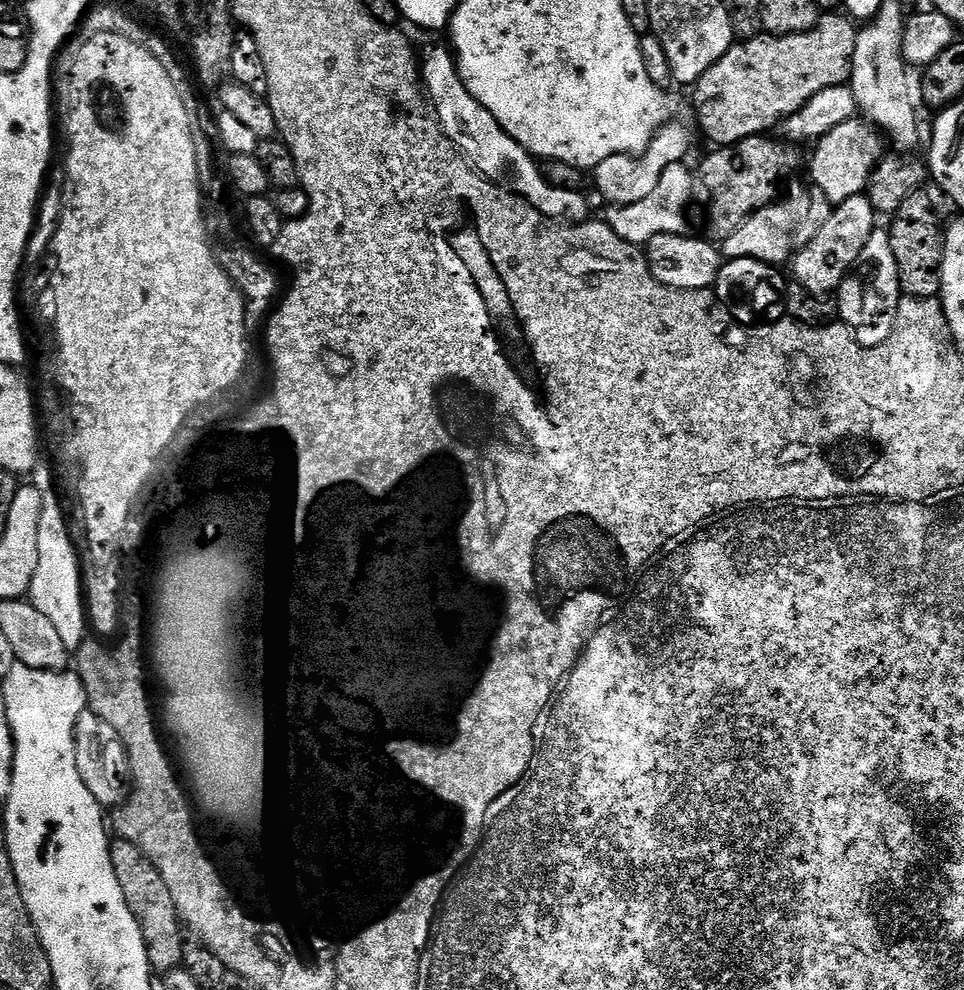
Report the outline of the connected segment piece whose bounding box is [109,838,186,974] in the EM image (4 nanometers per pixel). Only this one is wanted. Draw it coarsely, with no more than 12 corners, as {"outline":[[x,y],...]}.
{"outline":[[130,842],[109,852],[153,973],[181,967],[186,936],[162,874]]}

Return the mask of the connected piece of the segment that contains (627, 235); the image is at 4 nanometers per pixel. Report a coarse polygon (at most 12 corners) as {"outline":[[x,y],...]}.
{"outline":[[666,166],[642,202],[605,207],[618,238],[641,246],[689,235],[694,176]]}

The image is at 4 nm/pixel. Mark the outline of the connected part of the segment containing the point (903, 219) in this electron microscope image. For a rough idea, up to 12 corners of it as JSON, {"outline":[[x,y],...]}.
{"outline":[[913,194],[887,229],[904,296],[940,295],[942,224]]}

